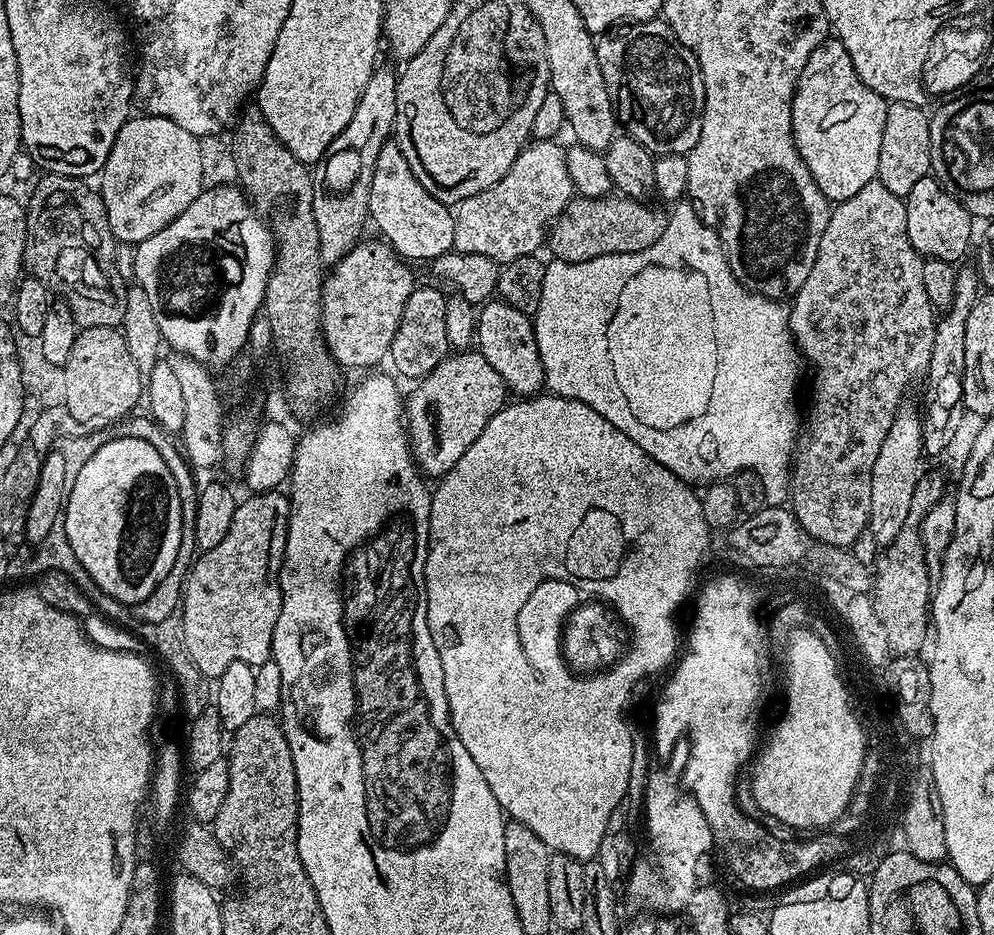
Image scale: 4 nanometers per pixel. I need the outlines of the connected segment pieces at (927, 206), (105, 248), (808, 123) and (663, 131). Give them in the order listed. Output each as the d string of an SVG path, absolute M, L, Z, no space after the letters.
M929 174L916 183L914 190L906 197L906 234L921 258L944 259L959 262L974 244L972 224L974 218L954 199L935 176Z
M44 174L32 192L32 205L27 205L28 237L24 262L27 271L48 287L49 293L56 292L67 304L81 328L106 326L120 328L127 310L126 281L120 277L120 264L116 261L118 241L108 225L104 200L95 187L87 188L83 179L74 176Z
M823 40L810 54L792 99L792 133L802 162L828 201L854 198L866 182L876 179L888 106L889 101L858 78L858 70L854 70L854 62L850 62L840 40Z
M663 19L641 20L639 22L628 22L607 34L601 35L596 40L596 53L598 54L598 66L602 66L602 78L606 78L606 90L610 94L610 102L616 109L616 119L622 125L623 131L638 141L647 152L651 152L653 157L669 156L678 154L683 156L692 151L698 142L698 134L702 134L702 110L704 109L704 83L698 62L694 54L674 34L674 30Z

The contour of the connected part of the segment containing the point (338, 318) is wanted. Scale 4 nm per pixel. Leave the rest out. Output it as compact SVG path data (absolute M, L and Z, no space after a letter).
M375 239L355 244L346 258L331 265L324 277L320 327L324 330L324 343L344 370L375 369L372 367L391 353L394 334L398 334L398 322L402 322L402 310L406 310L410 294L418 286L412 273L413 265L398 255L391 244Z

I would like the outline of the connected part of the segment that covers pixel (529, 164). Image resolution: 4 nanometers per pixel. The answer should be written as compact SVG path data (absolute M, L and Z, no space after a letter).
M536 140L529 143L524 151L518 154L518 158L514 162L514 166L510 166L510 170L504 175L498 183L490 186L486 190L482 190L482 194L474 194L470 198L466 198L461 204L455 205L454 215L456 221L454 222L454 242L453 249L466 254L486 254L491 260L499 262L501 265L511 263L512 260L522 258L523 256L531 256L539 253L539 248L545 243L546 237L550 231L550 225L557 216L561 216L564 212L565 206L574 199L574 189L570 182L570 170L566 170L566 158L564 157L565 149L559 148L559 143L556 140Z

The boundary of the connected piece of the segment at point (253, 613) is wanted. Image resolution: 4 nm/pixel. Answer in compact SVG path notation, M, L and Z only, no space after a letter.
M283 491L258 492L241 499L234 510L234 522L226 538L214 550L200 552L188 568L188 580L182 593L182 617L185 646L194 665L207 678L219 678L230 662L246 662L253 666L266 663L272 655L274 626L282 610L284 593L280 590L280 567L288 537L288 519L292 505Z

